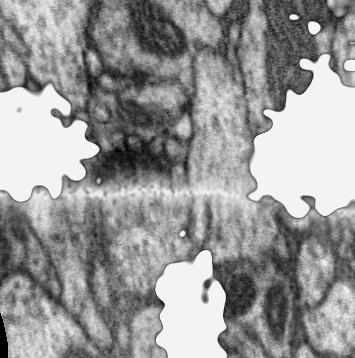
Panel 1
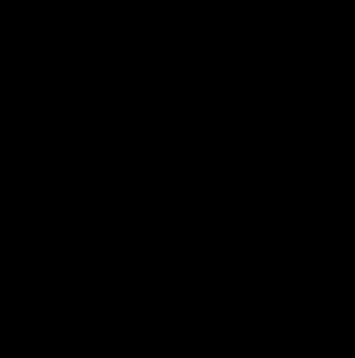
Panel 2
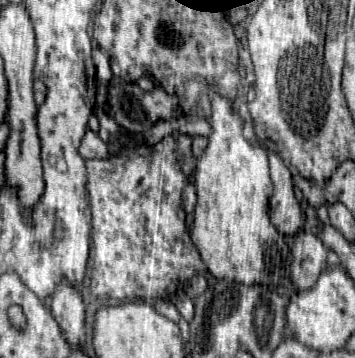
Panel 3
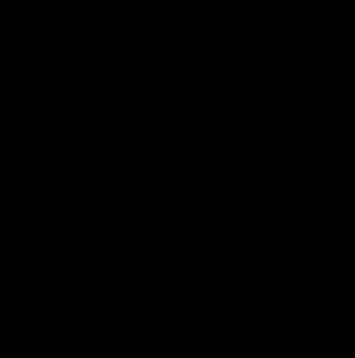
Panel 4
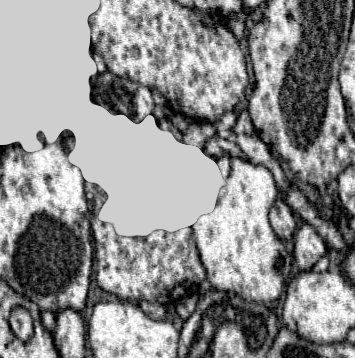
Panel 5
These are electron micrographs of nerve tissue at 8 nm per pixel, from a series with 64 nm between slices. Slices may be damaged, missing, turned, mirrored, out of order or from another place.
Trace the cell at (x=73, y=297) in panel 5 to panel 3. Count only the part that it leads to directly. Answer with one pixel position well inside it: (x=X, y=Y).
(x=60, y=4)

